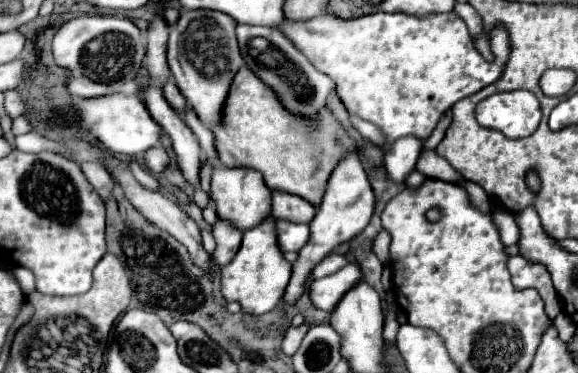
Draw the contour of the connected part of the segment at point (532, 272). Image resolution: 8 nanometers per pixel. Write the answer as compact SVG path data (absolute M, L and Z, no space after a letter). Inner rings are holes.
M512 256L508 260L508 270L512 274L512 284L514 288L518 290L524 290L524 288L536 288L546 304L546 314L550 320L554 320L560 312L562 312L562 304L560 304L560 298L552 286L552 280L550 280L550 274L546 272L546 268L542 264L536 264L536 262L530 262L530 260L524 260L522 256Z

